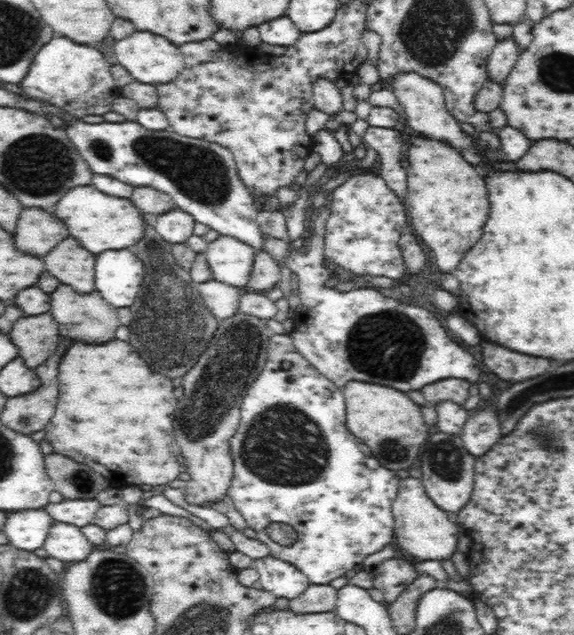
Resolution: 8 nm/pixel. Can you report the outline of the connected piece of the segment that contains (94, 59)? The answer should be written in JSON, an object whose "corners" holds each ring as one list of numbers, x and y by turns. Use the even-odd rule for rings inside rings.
{"corners":[[58,35,39,49,27,75,19,84,23,94,33,96,32,99,50,102,79,118,87,114,99,116,113,111,111,103,120,93,111,75,111,65,97,48,75,44,73,40]]}

